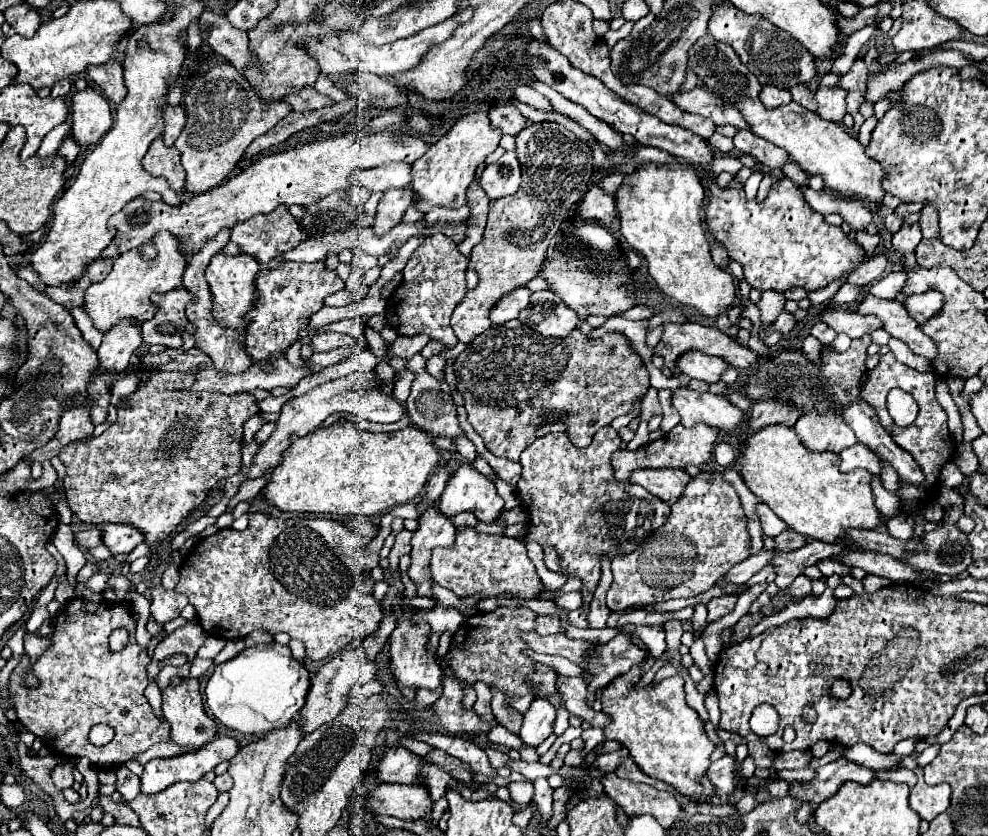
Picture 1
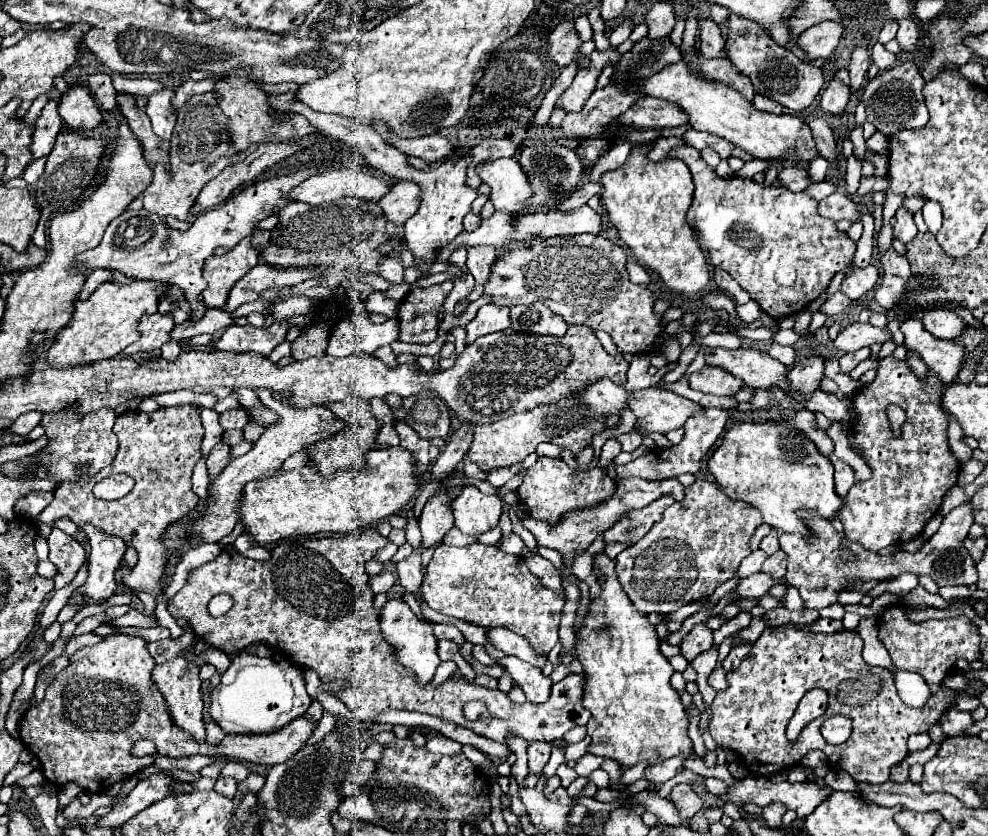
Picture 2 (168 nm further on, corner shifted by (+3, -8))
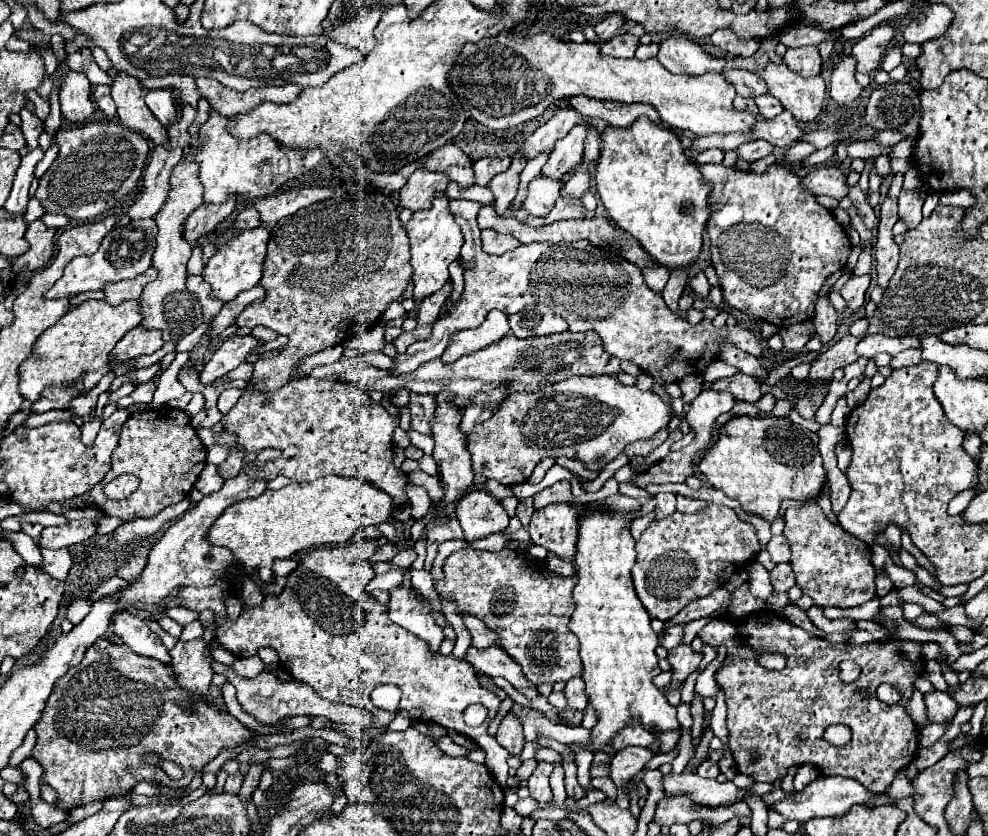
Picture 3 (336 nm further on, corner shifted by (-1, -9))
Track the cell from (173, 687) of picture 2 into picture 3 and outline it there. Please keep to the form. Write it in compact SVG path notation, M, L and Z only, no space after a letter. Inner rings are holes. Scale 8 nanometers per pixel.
M202 637L194 641L180 639L174 649L170 649L170 655L170 665L176 671L178 685L182 685L186 691L192 691L192 695L206 693L214 675L208 643Z

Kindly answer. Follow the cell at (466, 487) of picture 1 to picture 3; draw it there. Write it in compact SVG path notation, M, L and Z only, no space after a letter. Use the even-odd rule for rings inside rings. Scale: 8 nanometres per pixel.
M484 489L466 493L456 507L456 517L466 541L474 541L508 527L508 513L502 503Z

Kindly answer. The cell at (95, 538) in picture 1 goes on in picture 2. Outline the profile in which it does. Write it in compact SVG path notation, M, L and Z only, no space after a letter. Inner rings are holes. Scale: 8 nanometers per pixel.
M54 528L48 536L48 546L50 546L50 562L58 568L60 574L54 578L54 590L64 588L66 584L72 582L76 576L78 568L86 560L86 550L82 544L78 544L72 536L64 534L62 530Z

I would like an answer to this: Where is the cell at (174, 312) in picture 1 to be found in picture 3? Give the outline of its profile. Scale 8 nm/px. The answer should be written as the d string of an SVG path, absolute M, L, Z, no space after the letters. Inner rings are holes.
M136 327L116 343L112 357L114 357L114 363L124 363L124 361L138 359L140 355L152 355L162 345L164 343L158 331L142 331L142 327Z

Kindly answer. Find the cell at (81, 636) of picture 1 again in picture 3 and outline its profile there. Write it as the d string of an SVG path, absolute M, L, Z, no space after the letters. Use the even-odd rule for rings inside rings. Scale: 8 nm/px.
M98 641L96 645L92 645L86 651L82 663L78 663L62 679L58 679L34 729L36 745L30 757L42 765L40 783L46 783L56 791L58 809L66 813L92 801L126 795L142 781L158 781L160 785L170 789L186 787L192 781L194 773L202 771L204 765L208 765L222 749L234 749L252 739L250 731L228 711L218 709L204 695L194 697L186 689L182 689L176 683L176 675L170 665L134 655L134 651L130 651L130 647L126 647L124 643L106 641ZM146 753L156 753L166 761L174 761L182 767L184 777L180 781L172 781L160 767L142 761Z

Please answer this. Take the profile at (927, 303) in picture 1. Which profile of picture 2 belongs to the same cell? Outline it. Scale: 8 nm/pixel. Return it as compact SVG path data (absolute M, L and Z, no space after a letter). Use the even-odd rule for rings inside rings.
M946 308L926 310L922 314L922 324L930 334L934 334L936 338L942 338L942 340L956 338L962 332L962 326L966 326L958 314L946 310Z

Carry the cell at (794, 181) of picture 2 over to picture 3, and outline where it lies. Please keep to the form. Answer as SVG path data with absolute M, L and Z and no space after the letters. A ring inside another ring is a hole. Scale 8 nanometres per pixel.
M824 167L824 169L810 171L802 179L802 185L806 189L810 189L814 195L830 195L830 197L834 197L838 201L848 195L846 171L836 169L836 167Z

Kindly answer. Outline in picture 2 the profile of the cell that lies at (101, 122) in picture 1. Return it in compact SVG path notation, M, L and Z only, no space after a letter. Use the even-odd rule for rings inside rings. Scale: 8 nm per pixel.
M82 86L70 88L60 98L58 114L74 132L90 132L90 130L98 128L98 124L102 122L102 114L100 114L96 102L92 100L90 92Z

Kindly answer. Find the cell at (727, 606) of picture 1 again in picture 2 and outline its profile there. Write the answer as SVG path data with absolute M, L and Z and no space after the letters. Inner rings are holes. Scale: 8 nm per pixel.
M696 624L688 634L686 638L682 640L680 644L680 650L682 650L682 656L692 662L700 652L708 650L714 642L714 632L708 628L708 624Z

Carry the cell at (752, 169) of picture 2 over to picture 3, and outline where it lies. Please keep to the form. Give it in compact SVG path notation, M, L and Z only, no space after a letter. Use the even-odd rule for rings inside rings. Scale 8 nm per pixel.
M856 141L856 143L850 143L848 145L848 157L850 159L876 159L878 155L890 155L892 153L892 147L890 145L880 145L876 141Z

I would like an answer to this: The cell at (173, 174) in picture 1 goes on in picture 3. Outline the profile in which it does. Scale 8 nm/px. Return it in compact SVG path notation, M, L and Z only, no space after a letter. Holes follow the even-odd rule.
M118 73L110 89L112 89L110 95L118 107L118 117L122 125L130 129L140 129L142 135L148 135L150 129L164 129L154 119L154 115L150 115L150 109L144 103L144 97L150 89L142 87L136 77L128 73Z

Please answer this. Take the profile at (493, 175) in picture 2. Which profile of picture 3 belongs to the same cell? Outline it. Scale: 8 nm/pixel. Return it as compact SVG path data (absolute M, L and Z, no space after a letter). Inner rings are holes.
M536 177L530 181L528 191L530 193L524 201L524 211L534 217L546 217L560 195L560 183L546 177Z

